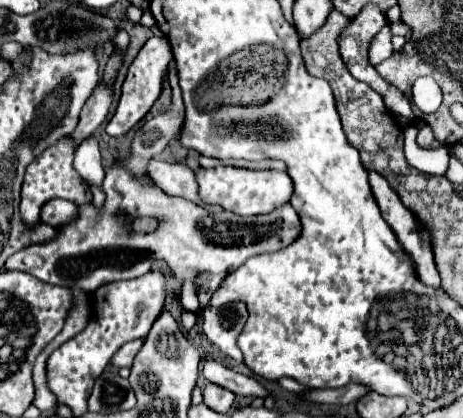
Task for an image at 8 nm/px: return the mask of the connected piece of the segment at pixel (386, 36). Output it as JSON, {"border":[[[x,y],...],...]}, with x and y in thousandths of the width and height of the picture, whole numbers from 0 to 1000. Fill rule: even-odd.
{"border":[[[832,55],[832,65],[814,79],[810,98],[801,103],[801,151],[819,156],[823,146],[832,146],[836,136],[849,132],[849,103],[844,103],[844,69],[840,69],[840,55]]]}

